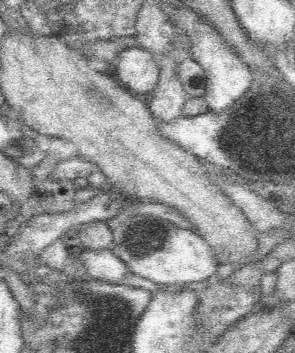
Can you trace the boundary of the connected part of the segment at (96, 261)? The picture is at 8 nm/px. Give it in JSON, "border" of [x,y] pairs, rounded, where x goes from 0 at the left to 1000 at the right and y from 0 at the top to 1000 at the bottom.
{"border":[[[285,705],[278,717],[258,717],[258,734],[285,751],[298,790],[325,790],[373,807],[414,807],[414,796],[441,779],[427,745],[400,722],[386,722],[380,705]]]}

